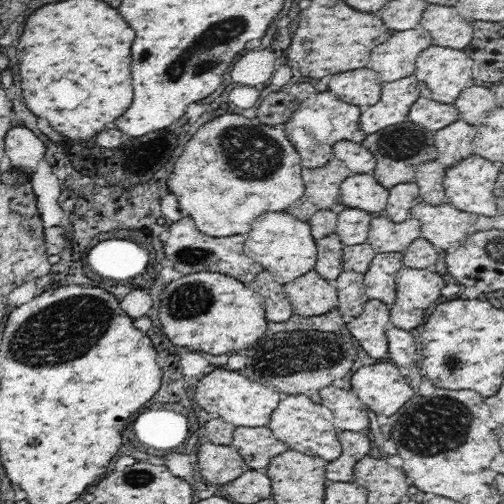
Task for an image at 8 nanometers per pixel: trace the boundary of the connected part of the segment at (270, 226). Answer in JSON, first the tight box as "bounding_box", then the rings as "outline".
{"bounding_box":[245,211,317,285],"outline":[[[285,211],[262,214],[245,237],[247,256],[262,265],[263,270],[273,272],[280,285],[312,271],[317,261],[317,244],[310,225]]]}

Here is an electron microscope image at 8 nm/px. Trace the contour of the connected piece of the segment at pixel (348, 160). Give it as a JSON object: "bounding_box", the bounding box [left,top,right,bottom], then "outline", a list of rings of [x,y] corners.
{"bounding_box":[333,141,377,174],"outline":[[[338,141],[333,146],[333,156],[346,163],[353,174],[372,173],[377,162],[374,154],[361,143]]]}

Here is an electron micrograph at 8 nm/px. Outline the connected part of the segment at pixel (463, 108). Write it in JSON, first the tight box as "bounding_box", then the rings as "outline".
{"bounding_box":[453,84,497,127],"outline":[[[472,84],[463,90],[453,104],[459,110],[460,119],[476,127],[497,106],[497,97],[491,88]]]}

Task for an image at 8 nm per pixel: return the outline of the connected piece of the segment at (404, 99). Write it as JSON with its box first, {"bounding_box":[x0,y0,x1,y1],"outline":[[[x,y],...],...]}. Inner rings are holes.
{"bounding_box":[360,75,420,134],"outline":[[[416,75],[401,78],[398,82],[382,84],[381,97],[372,106],[361,107],[360,126],[364,133],[372,134],[408,120],[410,107],[420,92]]]}

